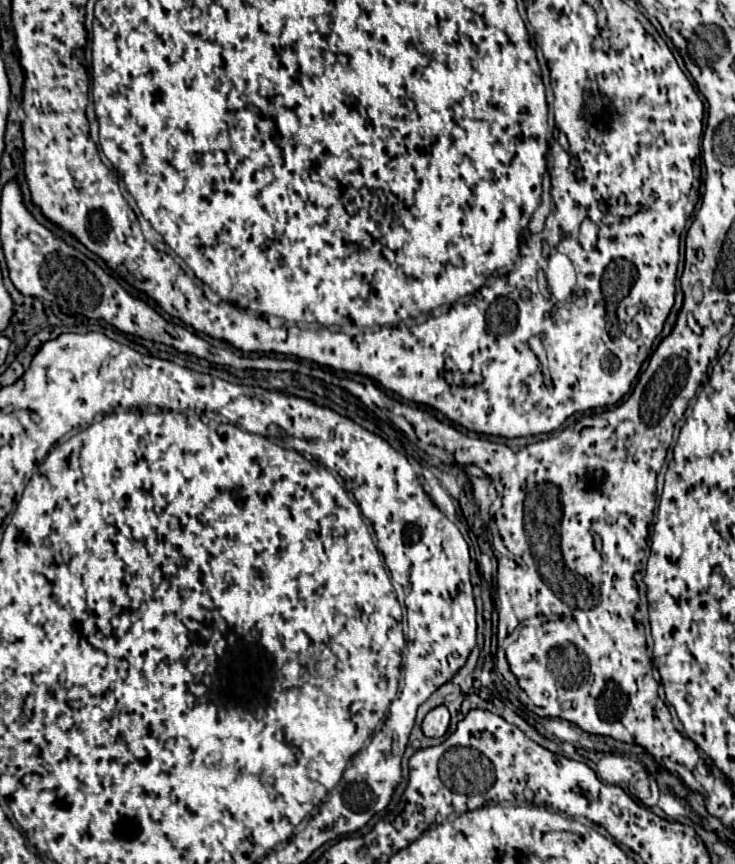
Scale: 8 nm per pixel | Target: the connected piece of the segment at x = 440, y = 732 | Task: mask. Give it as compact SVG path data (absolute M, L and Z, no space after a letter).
M439 705L439 707L431 709L425 715L421 729L427 737L443 737L449 729L449 711L447 711L447 707Z

